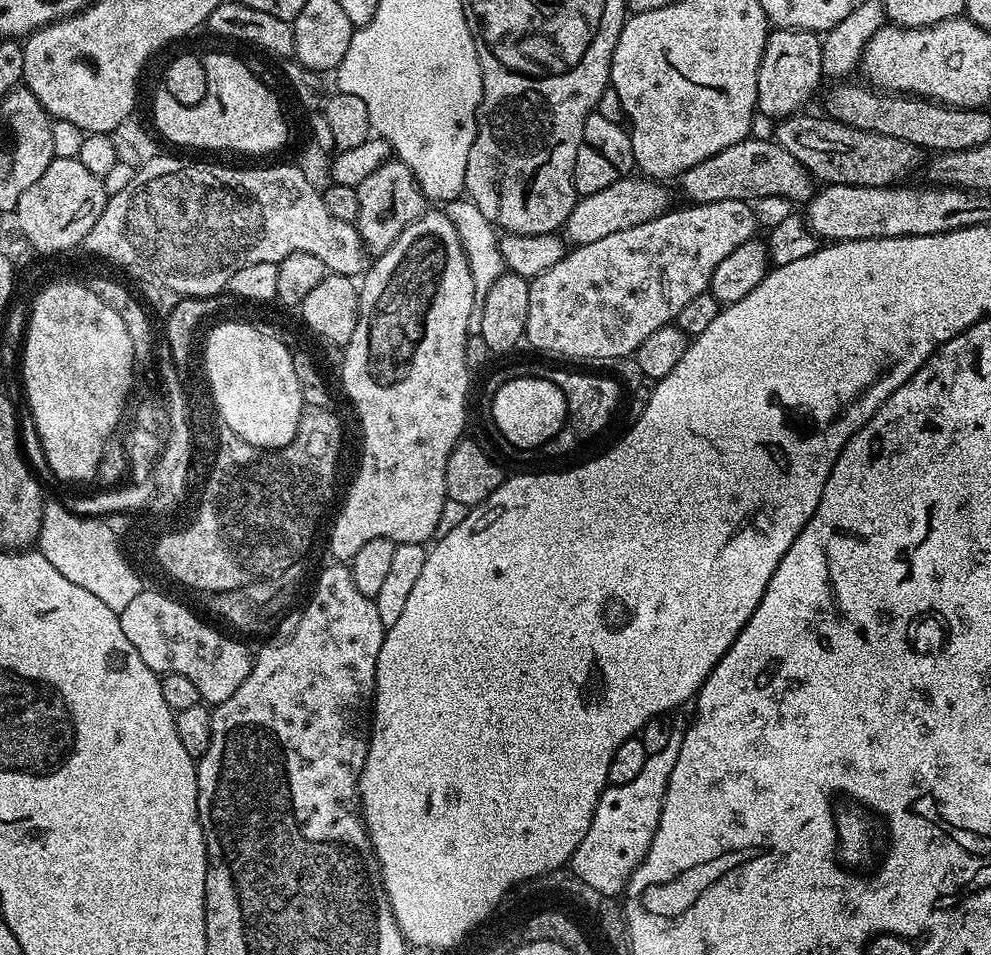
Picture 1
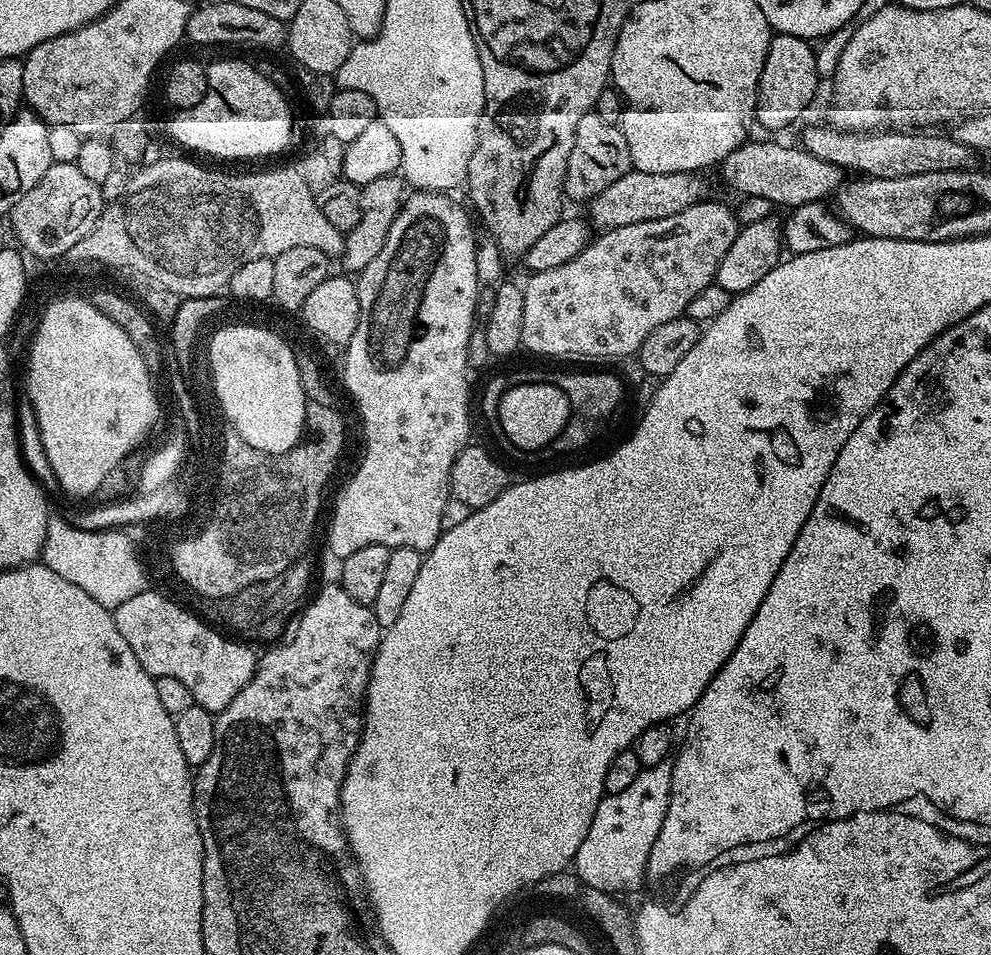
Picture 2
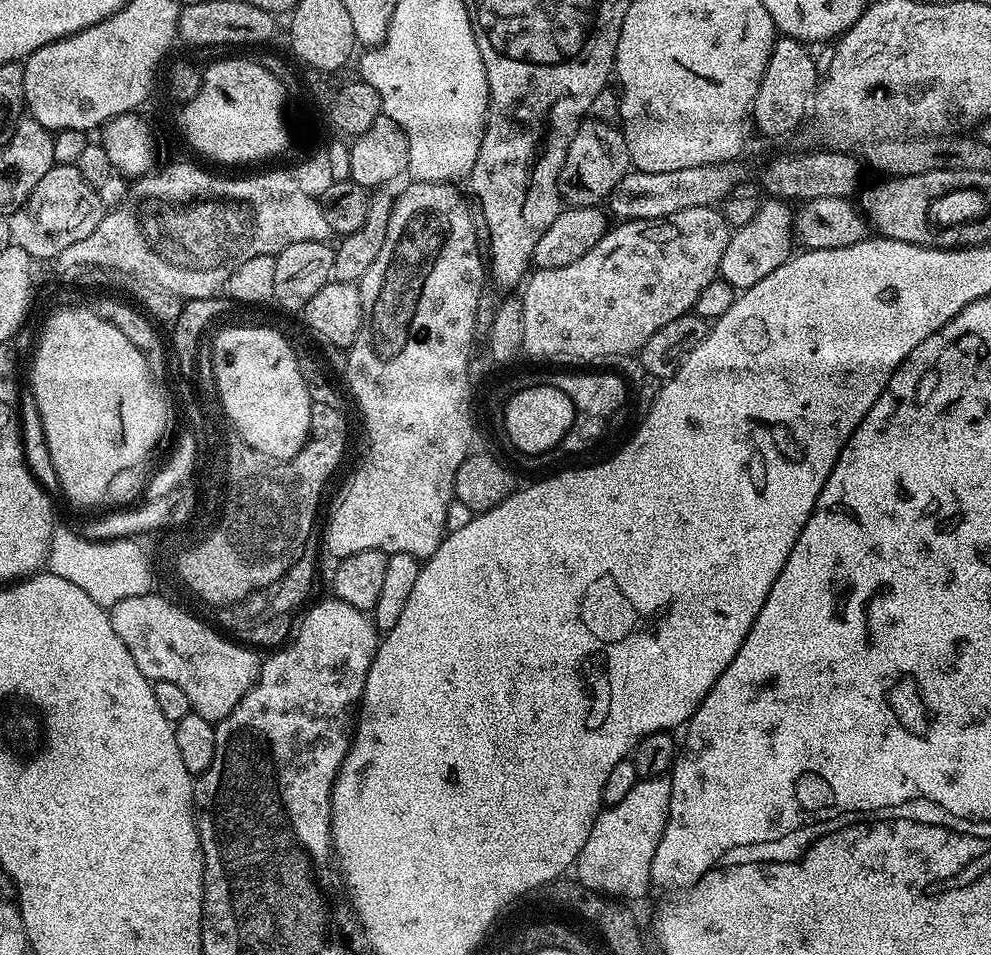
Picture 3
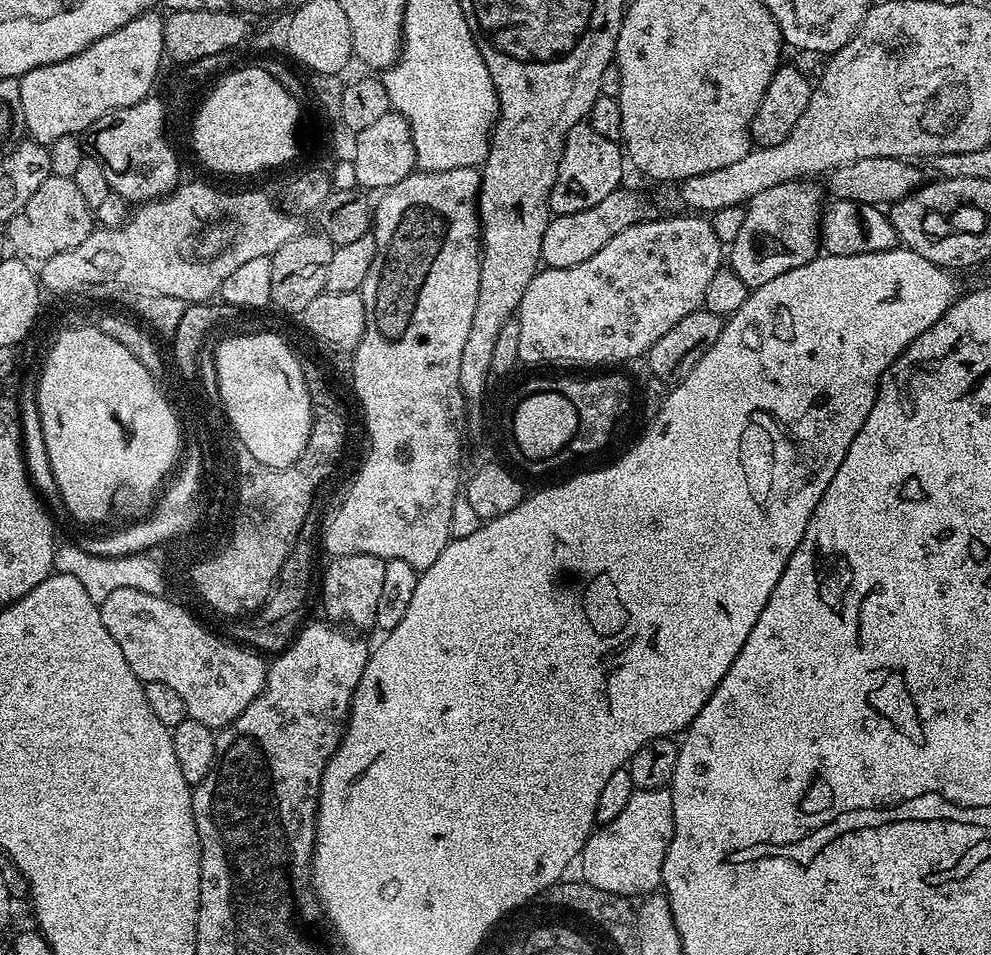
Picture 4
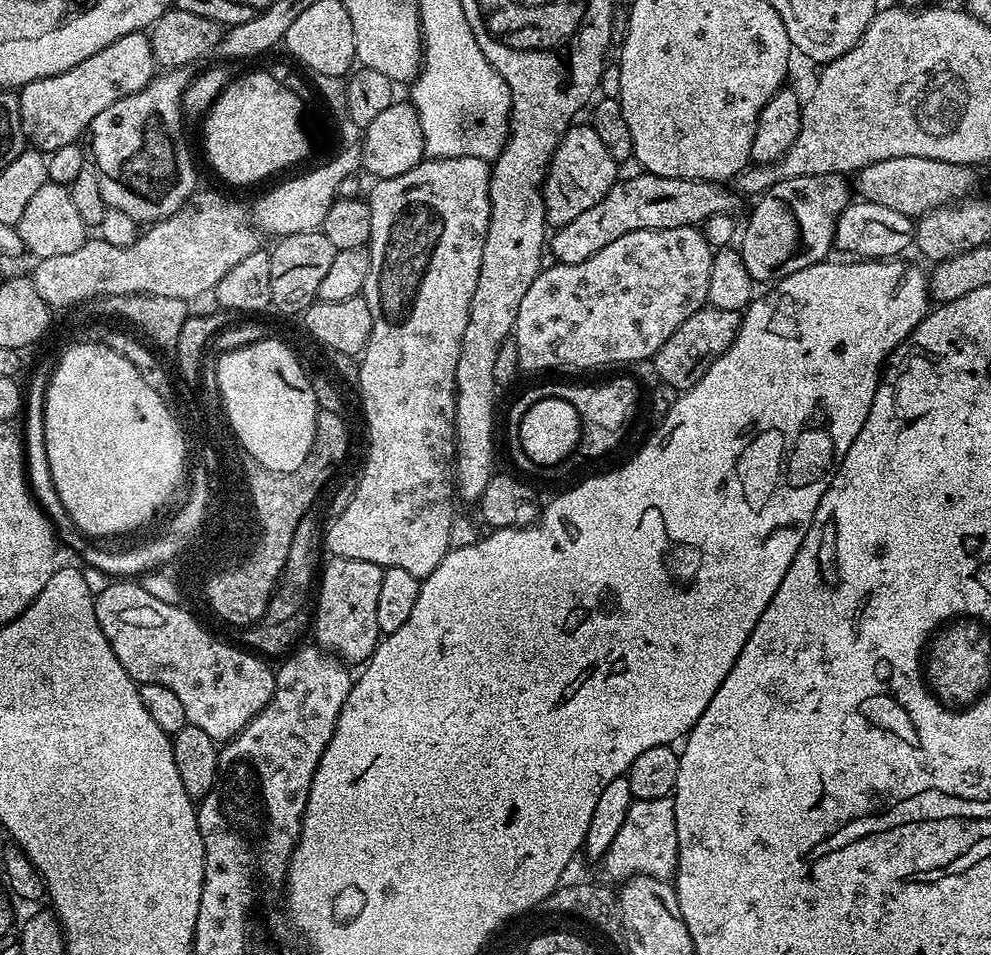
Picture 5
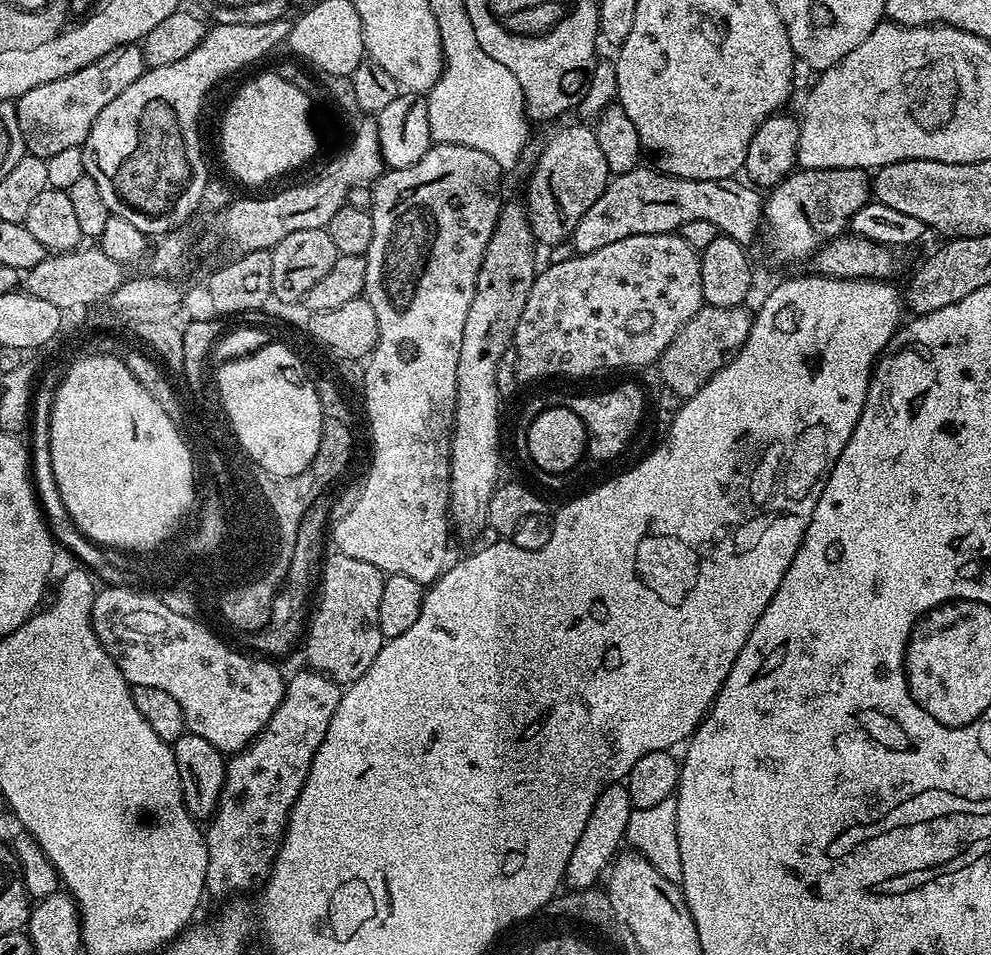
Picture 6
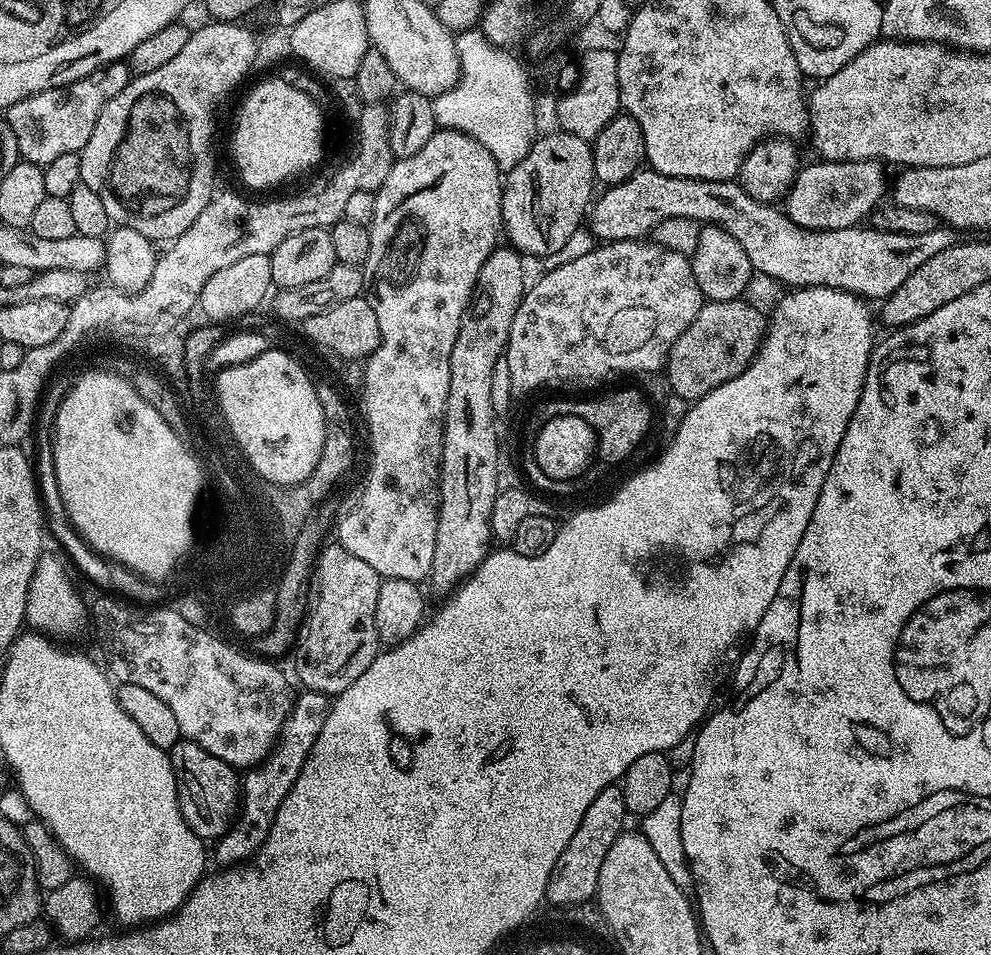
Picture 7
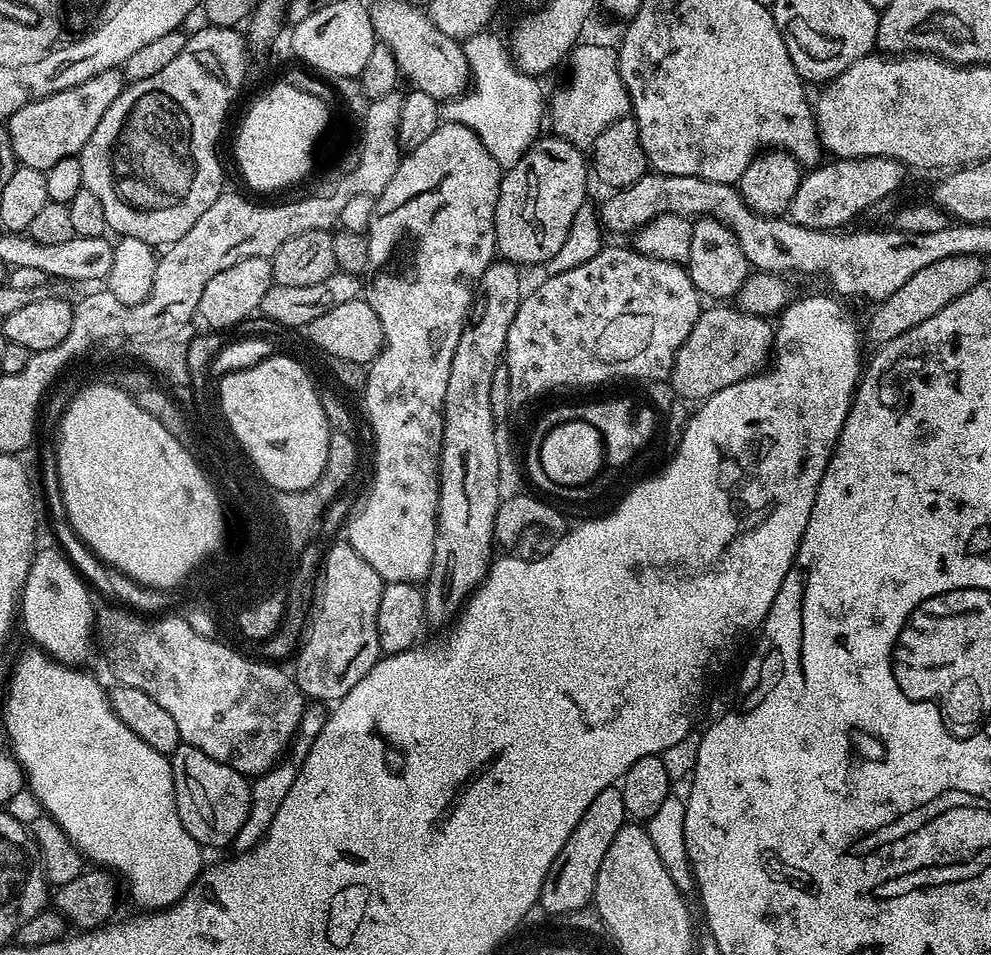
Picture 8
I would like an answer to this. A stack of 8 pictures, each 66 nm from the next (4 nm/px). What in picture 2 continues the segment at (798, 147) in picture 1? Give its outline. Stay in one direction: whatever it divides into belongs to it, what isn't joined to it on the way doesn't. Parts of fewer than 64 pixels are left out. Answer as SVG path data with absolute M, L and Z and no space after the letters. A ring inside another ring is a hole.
M810 126L802 134L801 145L813 156L838 165L845 171L882 178L909 177L910 174L952 172L969 169L975 151L946 136L922 134L914 130L882 130L878 133L845 132L834 126Z

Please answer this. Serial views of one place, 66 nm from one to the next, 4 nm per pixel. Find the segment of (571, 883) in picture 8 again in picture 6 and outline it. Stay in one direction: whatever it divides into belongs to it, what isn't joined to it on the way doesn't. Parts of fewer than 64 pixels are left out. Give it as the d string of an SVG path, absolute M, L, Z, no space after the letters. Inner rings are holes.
M623 783L606 786L606 790L598 794L598 802L594 802L594 810L590 810L586 830L582 830L582 838L578 838L578 846L574 846L574 854L570 854L570 862L566 862L564 884L569 889L591 888L599 881L596 880L599 876L601 879L607 873L614 857L625 843L624 831L630 822L632 809L630 794Z

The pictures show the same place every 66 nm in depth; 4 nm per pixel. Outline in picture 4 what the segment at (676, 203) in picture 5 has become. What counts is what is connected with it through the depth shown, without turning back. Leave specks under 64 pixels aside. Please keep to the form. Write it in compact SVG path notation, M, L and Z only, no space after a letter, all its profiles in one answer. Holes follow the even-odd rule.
M627 186L606 194L598 206L590 206L590 210L578 210L578 214L565 216L553 215L546 226L546 234L542 234L541 261L550 268L569 268L578 266L578 262L586 262L586 258L594 258L614 234L622 234L635 224L653 219L652 204L640 192L631 192Z

